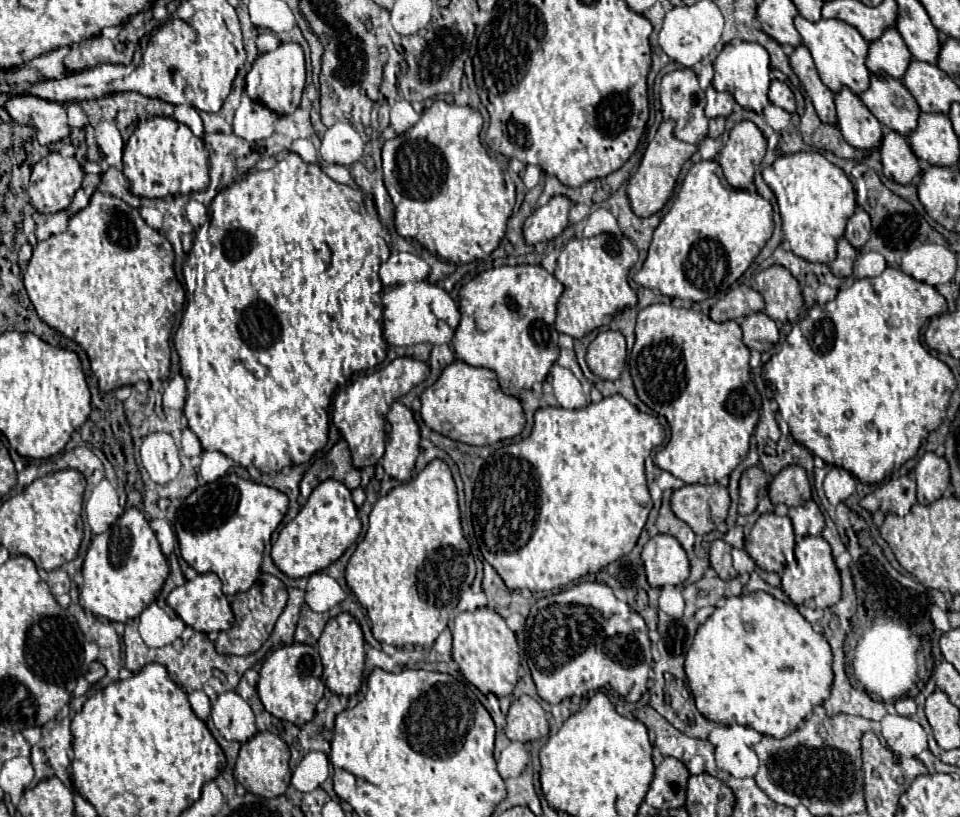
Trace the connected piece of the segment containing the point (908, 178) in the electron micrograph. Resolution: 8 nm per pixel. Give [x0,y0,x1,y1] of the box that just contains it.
[880,130,922,186]

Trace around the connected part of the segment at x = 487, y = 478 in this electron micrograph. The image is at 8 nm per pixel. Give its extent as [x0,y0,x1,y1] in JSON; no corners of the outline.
[472,394,664,592]

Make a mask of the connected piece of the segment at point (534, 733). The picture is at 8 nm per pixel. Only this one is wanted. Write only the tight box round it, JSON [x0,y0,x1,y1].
[506,696,548,742]

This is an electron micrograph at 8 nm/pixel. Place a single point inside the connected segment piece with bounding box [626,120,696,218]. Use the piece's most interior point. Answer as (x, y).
(648, 190)

